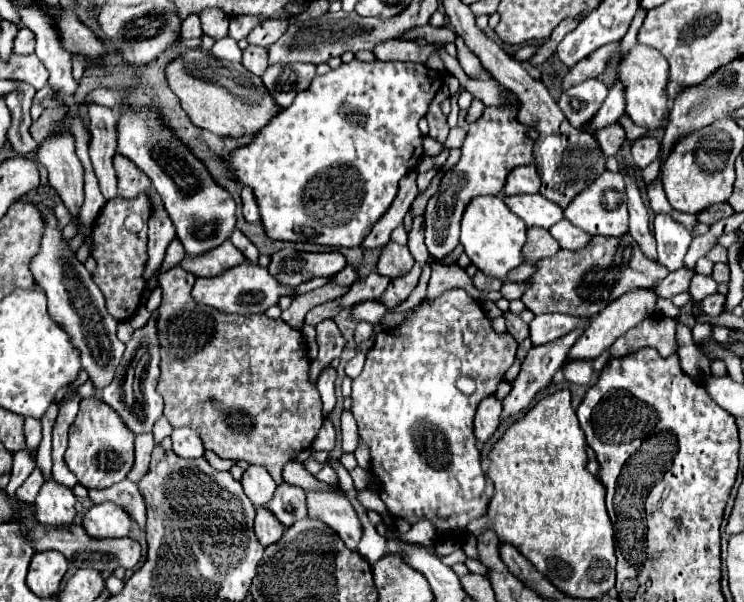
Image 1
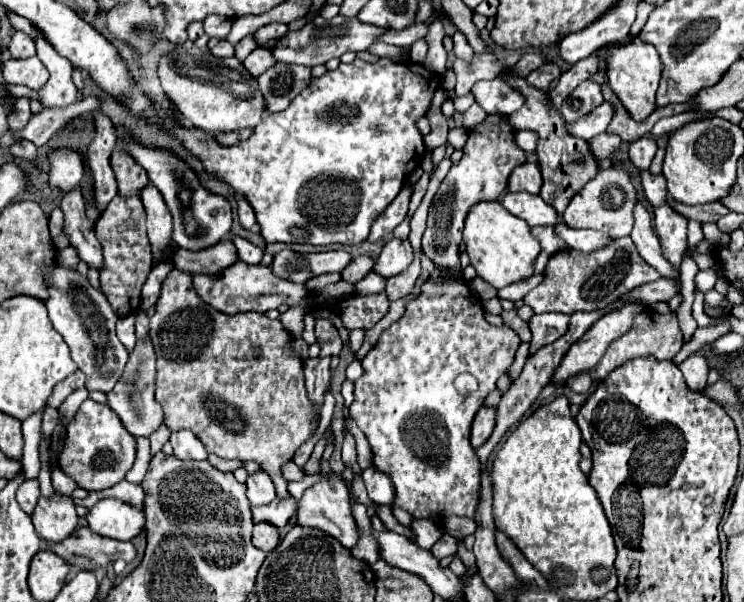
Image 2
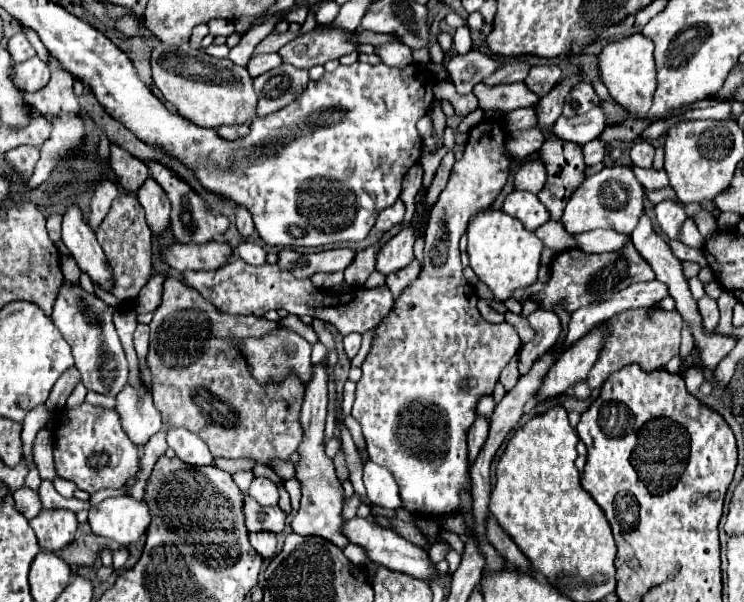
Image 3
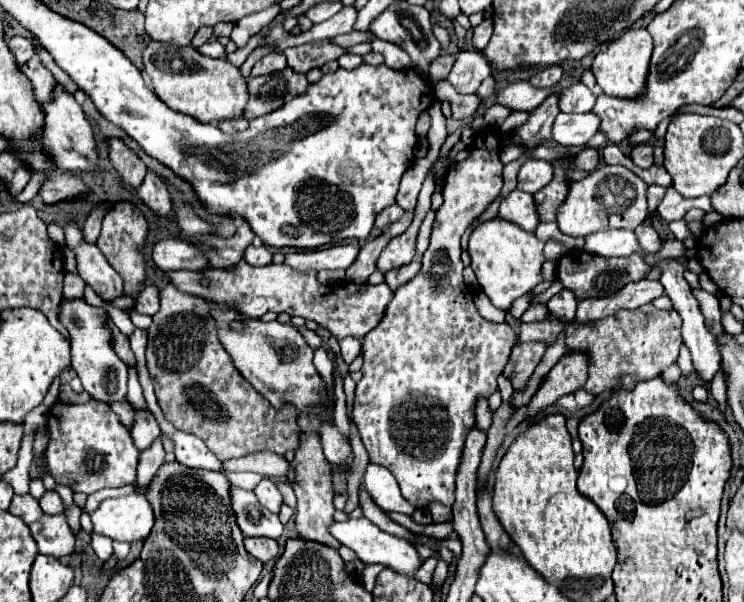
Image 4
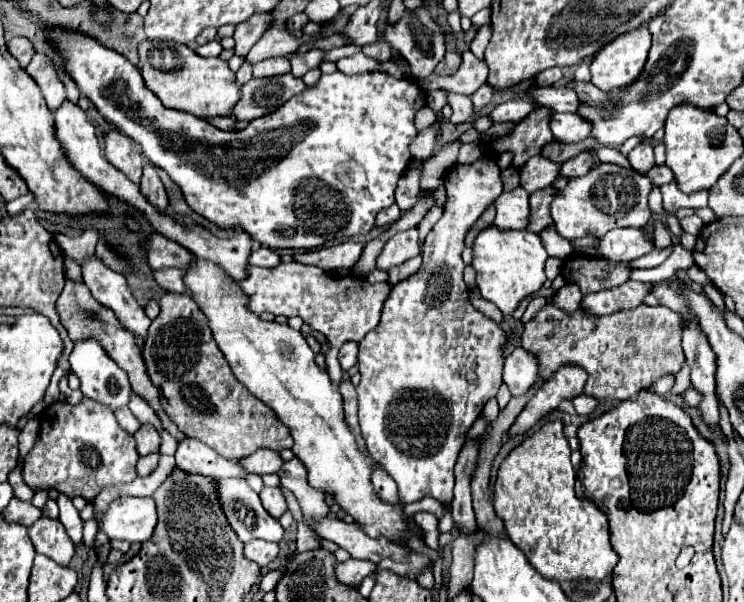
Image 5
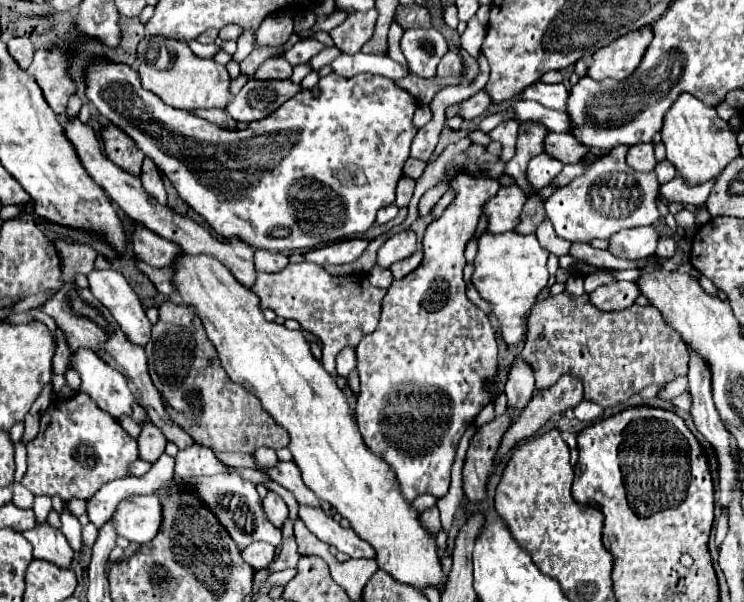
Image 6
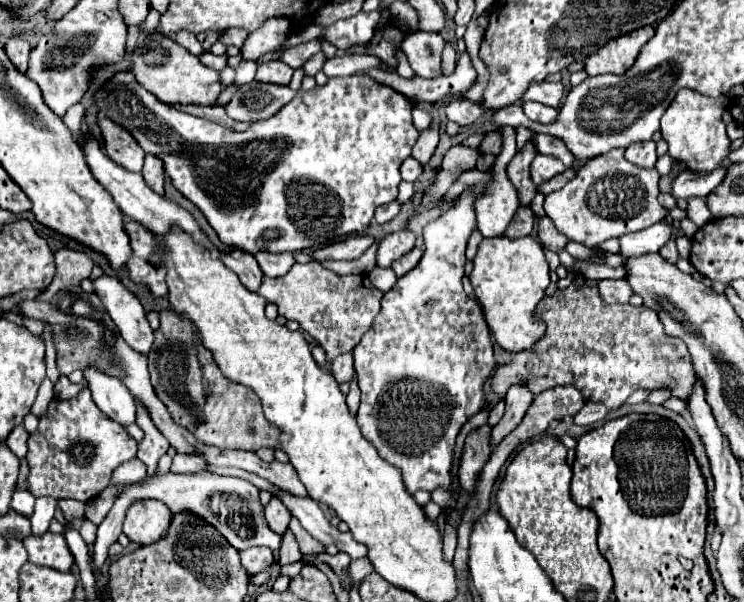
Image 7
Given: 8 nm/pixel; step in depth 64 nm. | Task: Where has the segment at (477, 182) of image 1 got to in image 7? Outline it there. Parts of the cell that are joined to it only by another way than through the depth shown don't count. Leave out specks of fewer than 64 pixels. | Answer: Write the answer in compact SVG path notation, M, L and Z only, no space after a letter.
M468 186L460 196L458 200L446 210L442 212L442 216L434 222L430 222L426 228L424 228L424 256L422 260L418 262L418 266L414 270L410 270L406 276L398 278L398 282L394 284L392 290L388 290L382 298L382 310L378 314L378 318L374 320L374 326L370 328L370 334L364 334L362 336L362 342L354 348L354 368L356 368L356 376L358 376L358 384L360 384L360 390L362 390L362 398L360 398L360 408L358 408L358 414L356 414L356 420L358 420L358 426L360 426L360 432L362 436L378 450L378 454L390 462L392 466L400 468L402 472L402 480L404 480L404 486L408 490L408 494L414 494L418 490L426 490L426 492L434 492L438 488L448 488L452 478L450 478L450 466L452 466L452 456L454 456L454 444L456 444L456 438L462 430L462 426L476 414L484 408L486 404L486 396L484 396L484 382L486 378L490 378L494 374L494 366L496 366L496 360L494 360L494 342L492 342L492 336L490 336L490 328L484 320L484 314L482 314L482 308L478 302L474 302L472 298L466 296L464 288L462 288L462 278L464 278L464 264L466 264L466 258L464 258L464 250L466 250L466 244L468 244L468 238L470 234L476 230L476 210L474 210L474 202L476 198L480 198L484 194L484 188L478 188L478 186Z

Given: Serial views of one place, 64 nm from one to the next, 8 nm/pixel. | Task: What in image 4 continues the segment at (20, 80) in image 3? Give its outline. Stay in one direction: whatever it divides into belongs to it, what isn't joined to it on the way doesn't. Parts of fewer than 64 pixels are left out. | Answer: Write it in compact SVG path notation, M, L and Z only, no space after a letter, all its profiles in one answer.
M34 56L30 62L26 62L22 68L20 68L26 78L30 80L32 84L32 92L38 100L46 102L50 100L50 94L52 94L52 86L54 86L54 76L52 72L38 60L38 56Z

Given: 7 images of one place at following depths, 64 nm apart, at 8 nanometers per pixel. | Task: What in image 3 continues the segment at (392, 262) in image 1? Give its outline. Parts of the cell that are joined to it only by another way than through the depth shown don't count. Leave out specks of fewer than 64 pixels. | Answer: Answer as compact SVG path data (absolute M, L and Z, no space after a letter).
M422 202L420 206L416 208L416 216L410 224L408 230L402 230L400 234L396 234L394 238L390 238L378 252L378 260L376 260L376 270L382 272L384 276L392 274L392 272L398 272L402 270L404 266L408 266L412 260L414 260L414 252L412 252L412 246L414 246L414 222L418 218L422 210Z

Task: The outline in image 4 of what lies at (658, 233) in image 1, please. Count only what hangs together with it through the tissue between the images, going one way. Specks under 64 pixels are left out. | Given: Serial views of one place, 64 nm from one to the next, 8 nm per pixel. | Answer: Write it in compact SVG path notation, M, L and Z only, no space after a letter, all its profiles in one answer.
M668 188L664 200L660 202L658 206L658 216L662 218L662 222L670 224L674 220L684 220L684 214L690 210L690 208L704 208L704 210L710 210L710 196L706 198L682 198L674 188Z

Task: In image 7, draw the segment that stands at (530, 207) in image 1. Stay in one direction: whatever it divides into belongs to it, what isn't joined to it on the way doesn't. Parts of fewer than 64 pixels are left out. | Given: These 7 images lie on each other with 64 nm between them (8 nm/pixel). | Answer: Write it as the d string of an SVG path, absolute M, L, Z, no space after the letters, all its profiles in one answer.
M502 126L498 130L498 134L502 136L502 150L494 162L494 182L486 186L486 194L482 198L478 198L478 202L476 202L476 222L478 222L478 230L482 232L482 236L502 236L506 232L506 228L510 226L516 210L520 208L518 192L508 182L508 176L506 176L506 166L516 154L516 128L514 126Z

